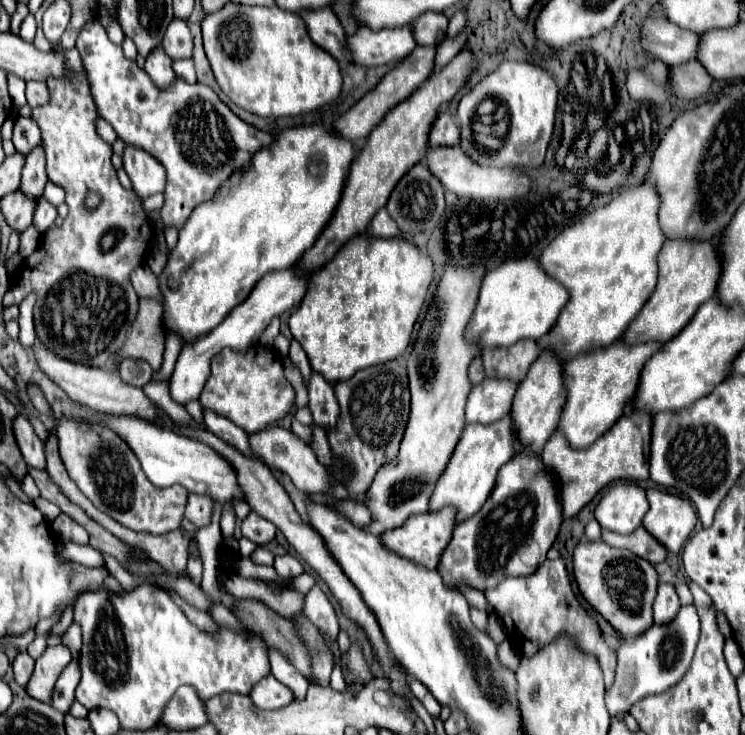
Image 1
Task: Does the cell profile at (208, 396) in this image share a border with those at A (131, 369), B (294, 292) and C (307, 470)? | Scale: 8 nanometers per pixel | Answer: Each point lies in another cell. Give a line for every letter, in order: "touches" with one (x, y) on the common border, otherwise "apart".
A: apart
B: touches (216, 355)
C: touches (262, 429)

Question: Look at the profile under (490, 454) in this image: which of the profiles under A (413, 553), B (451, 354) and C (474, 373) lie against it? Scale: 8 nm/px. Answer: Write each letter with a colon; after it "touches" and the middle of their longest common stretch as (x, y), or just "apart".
A: touches (442, 510)
B: touches (443, 468)
C: apart

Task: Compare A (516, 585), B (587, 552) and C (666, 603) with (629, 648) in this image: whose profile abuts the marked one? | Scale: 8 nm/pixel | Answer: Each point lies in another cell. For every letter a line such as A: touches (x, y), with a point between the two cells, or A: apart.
A: touches (615, 669)
B: touches (639, 634)
C: touches (670, 621)

